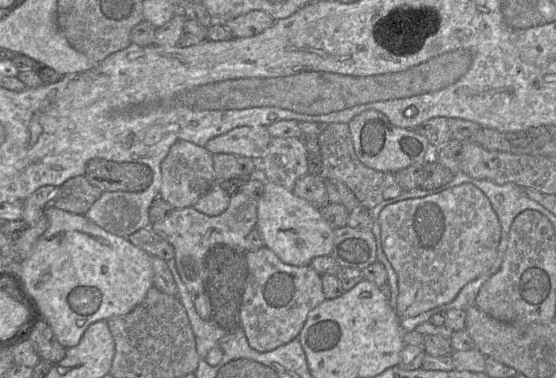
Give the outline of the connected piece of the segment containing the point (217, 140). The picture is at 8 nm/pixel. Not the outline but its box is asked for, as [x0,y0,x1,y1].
[204,126,271,160]

